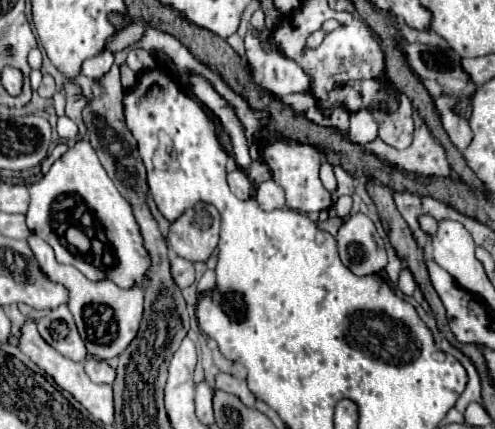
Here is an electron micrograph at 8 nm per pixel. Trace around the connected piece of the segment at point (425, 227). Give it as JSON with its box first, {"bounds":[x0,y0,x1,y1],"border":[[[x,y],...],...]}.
{"bounds":[418,215,438,235],"border":[[[420,215],[418,217],[418,223],[420,223],[420,229],[424,231],[424,233],[428,233],[428,235],[436,235],[436,231],[438,231],[438,223],[436,223],[436,219],[434,217],[430,217],[430,215]]]}

